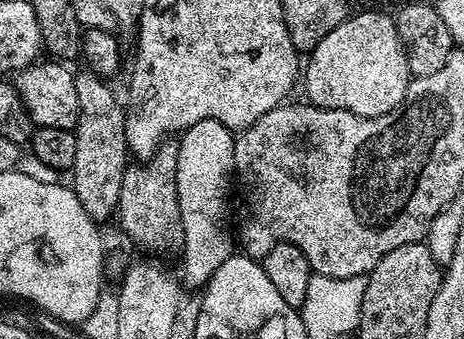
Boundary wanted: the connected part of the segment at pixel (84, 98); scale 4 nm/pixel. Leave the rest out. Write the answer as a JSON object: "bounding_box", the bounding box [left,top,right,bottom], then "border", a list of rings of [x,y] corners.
{"bounding_box":[71,71,131,223],"border":[[[92,71],[78,72],[75,76],[75,95],[79,95],[79,119],[75,130],[75,163],[71,170],[71,188],[79,203],[83,203],[83,211],[91,215],[91,219],[98,223],[104,223],[109,216],[117,213],[119,203],[119,191],[123,187],[123,175],[127,168],[127,162],[131,154],[125,138],[125,109],[117,102],[117,97],[104,85],[102,78]]]}

